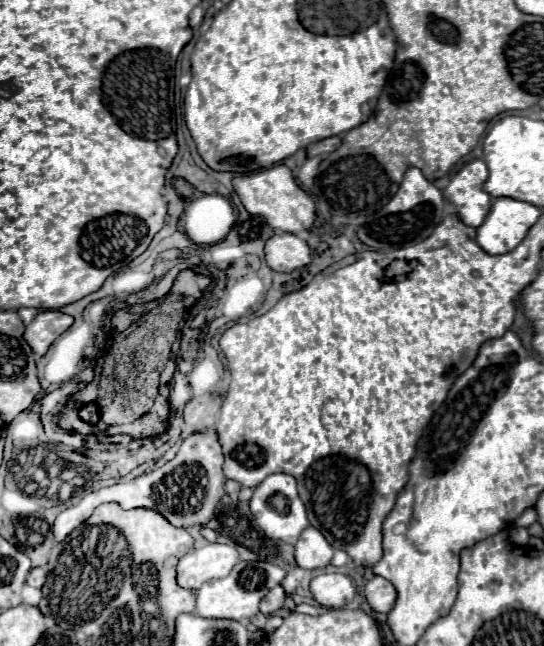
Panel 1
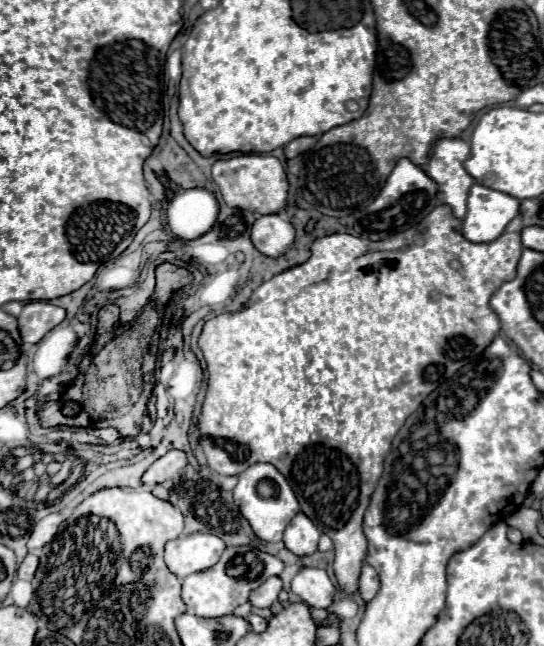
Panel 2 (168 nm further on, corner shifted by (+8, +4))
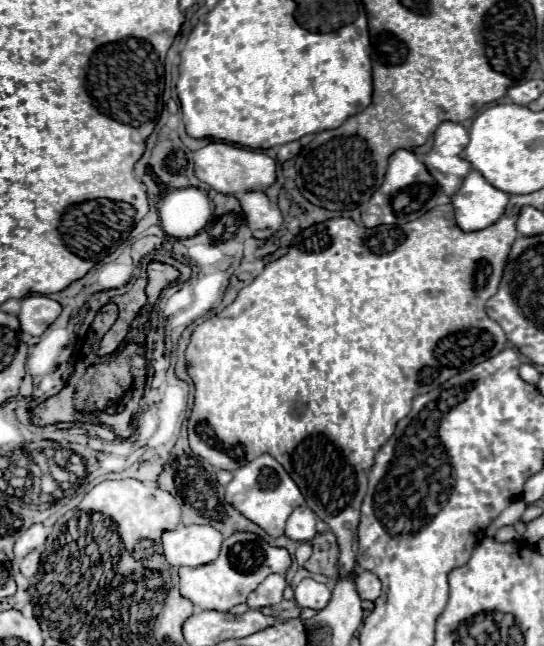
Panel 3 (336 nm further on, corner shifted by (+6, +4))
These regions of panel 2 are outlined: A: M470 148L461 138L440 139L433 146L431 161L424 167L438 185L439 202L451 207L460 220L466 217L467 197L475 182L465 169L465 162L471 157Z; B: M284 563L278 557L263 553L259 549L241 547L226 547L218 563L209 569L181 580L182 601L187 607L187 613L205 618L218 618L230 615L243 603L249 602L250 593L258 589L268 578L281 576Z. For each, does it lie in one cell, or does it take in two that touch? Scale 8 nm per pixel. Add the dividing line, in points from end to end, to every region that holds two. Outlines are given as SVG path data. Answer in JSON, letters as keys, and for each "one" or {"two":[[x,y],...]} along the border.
{"A":"one","B":"one"}

